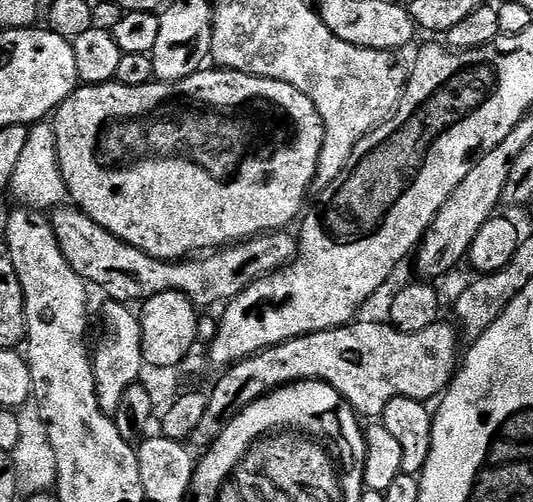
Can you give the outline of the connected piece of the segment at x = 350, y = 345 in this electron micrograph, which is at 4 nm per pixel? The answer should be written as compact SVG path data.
M353 321L329 331L303 335L277 347L268 347L241 363L232 364L221 374L224 376L217 381L216 388L210 391L206 414L194 429L191 446L199 449L211 447L218 437L222 437L226 425L230 425L230 421L242 413L242 409L277 391L279 387L289 387L292 383L315 381L333 387L357 416L365 420L375 415L376 418L383 416L386 405L398 397L429 401L447 391L462 355L461 336L451 322L437 321L430 325L430 329L422 329L422 333L413 335L402 333L384 321L360 322Z

